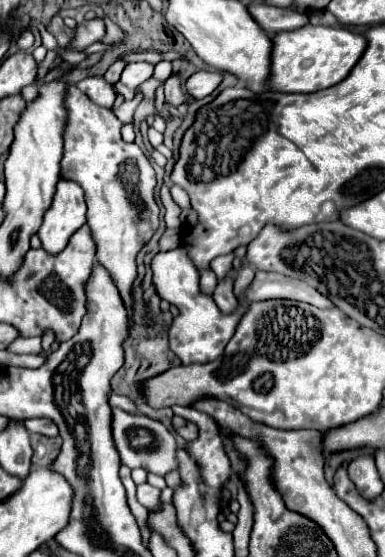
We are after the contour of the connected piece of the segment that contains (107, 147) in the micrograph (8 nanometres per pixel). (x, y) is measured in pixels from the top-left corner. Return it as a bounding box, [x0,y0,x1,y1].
[61,86,159,310]

